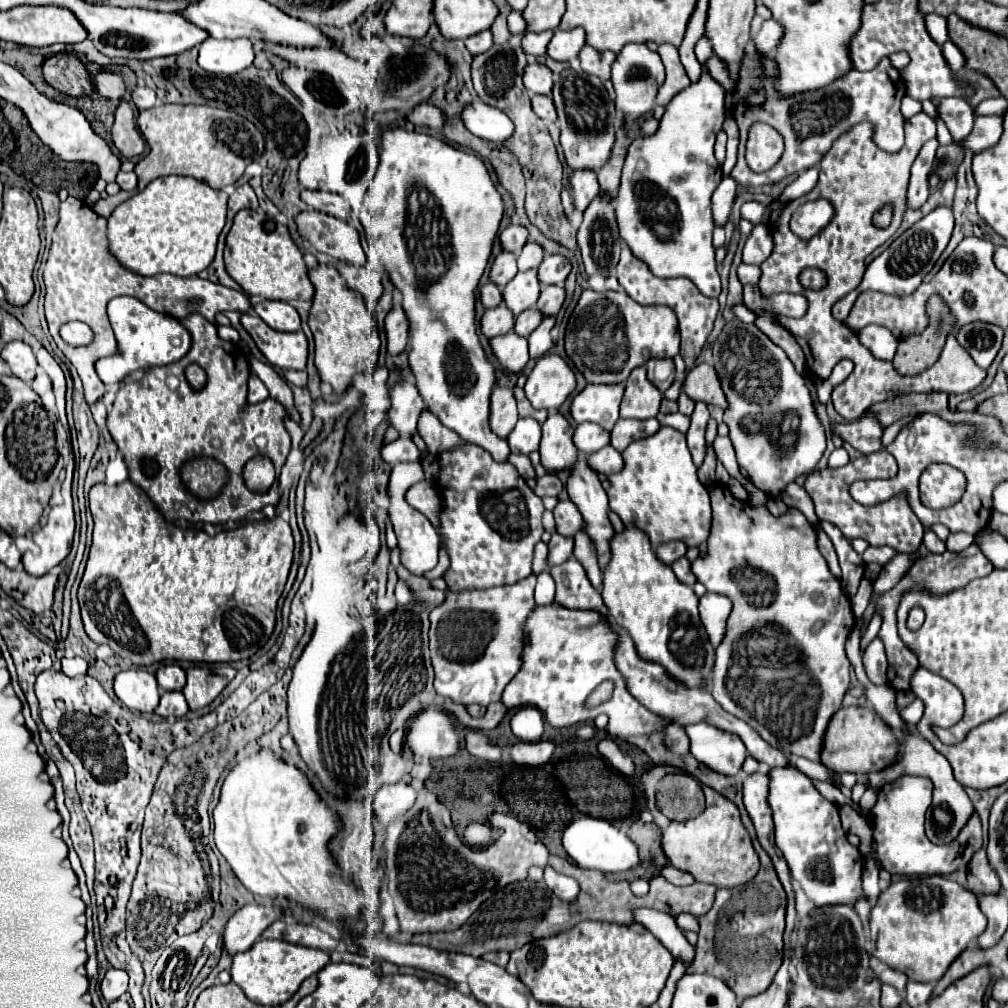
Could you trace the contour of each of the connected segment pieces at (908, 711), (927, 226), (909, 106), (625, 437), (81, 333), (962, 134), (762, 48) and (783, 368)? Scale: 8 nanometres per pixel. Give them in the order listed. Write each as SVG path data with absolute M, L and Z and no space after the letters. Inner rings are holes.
M914 698L914 702L908 704L908 706L900 712L900 716L902 716L908 724L916 724L916 722L922 718L922 712L924 712L924 702L922 702L920 698Z
M936 208L932 210L928 216L924 216L920 222L916 222L910 230L906 230L902 236L898 236L888 248L886 252L882 252L878 258L874 258L868 266L866 266L866 274L860 282L860 286L856 290L852 290L850 294L846 294L842 300L838 300L832 308L832 316L836 320L846 320L846 314L850 312L854 300L858 298L860 292L864 290L876 290L882 294L892 294L892 296L910 296L924 280L924 276L932 270L932 266L936 264L936 260L940 258L940 254L944 252L944 248L950 242L954 230L954 216L950 208Z
M904 96L904 100L902 100L902 114L904 114L904 118L908 120L908 118L912 118L918 112L922 112L922 104L918 100L910 98L910 96Z
M648 418L646 422L638 422L638 420L618 420L614 430L612 430L612 438L610 444L618 450L624 452L626 446L634 440L642 440L648 438L652 434L656 434L660 428L660 422L656 418Z
M68 322L60 328L60 336L70 346L86 346L92 342L92 332L82 322Z
M942 98L938 104L938 114L956 142L960 142L962 138L966 138L966 134L970 134L974 122L974 110L966 100Z
M772 18L764 20L752 38L752 46L754 46L754 50L758 50L758 54L770 56L774 52L774 48L778 46L782 34L784 34L784 28L776 20L772 20Z
M726 322L712 354L714 368L728 398L730 410L724 412L724 422L730 428L738 464L750 474L756 488L776 498L786 484L804 472L812 472L826 450L826 434L814 412L810 390L794 370L790 358L786 358L786 352L774 346L754 324Z

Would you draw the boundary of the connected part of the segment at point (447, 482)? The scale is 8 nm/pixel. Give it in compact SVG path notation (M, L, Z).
M474 444L456 446L436 456L440 472L436 478L436 488L442 498L442 512L438 534L442 538L444 550L450 558L450 568L444 572L444 582L448 590L462 592L462 590L486 590L494 586L508 586L516 584L518 580L532 574L532 550L534 544L540 542L544 532L542 526L542 512L544 504L542 498L528 488L526 480L520 476L516 466L506 462L496 462L486 450Z

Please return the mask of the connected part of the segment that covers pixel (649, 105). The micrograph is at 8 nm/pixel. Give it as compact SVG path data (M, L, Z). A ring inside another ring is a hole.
M642 44L624 46L622 54L616 56L612 66L612 84L616 92L616 110L620 112L620 122L642 122L654 108L658 88L664 84L664 66L656 52Z

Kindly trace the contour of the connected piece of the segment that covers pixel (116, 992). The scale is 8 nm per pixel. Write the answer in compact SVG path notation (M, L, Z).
M110 968L100 982L100 992L108 1004L126 994L126 988L128 988L128 974L116 968Z

